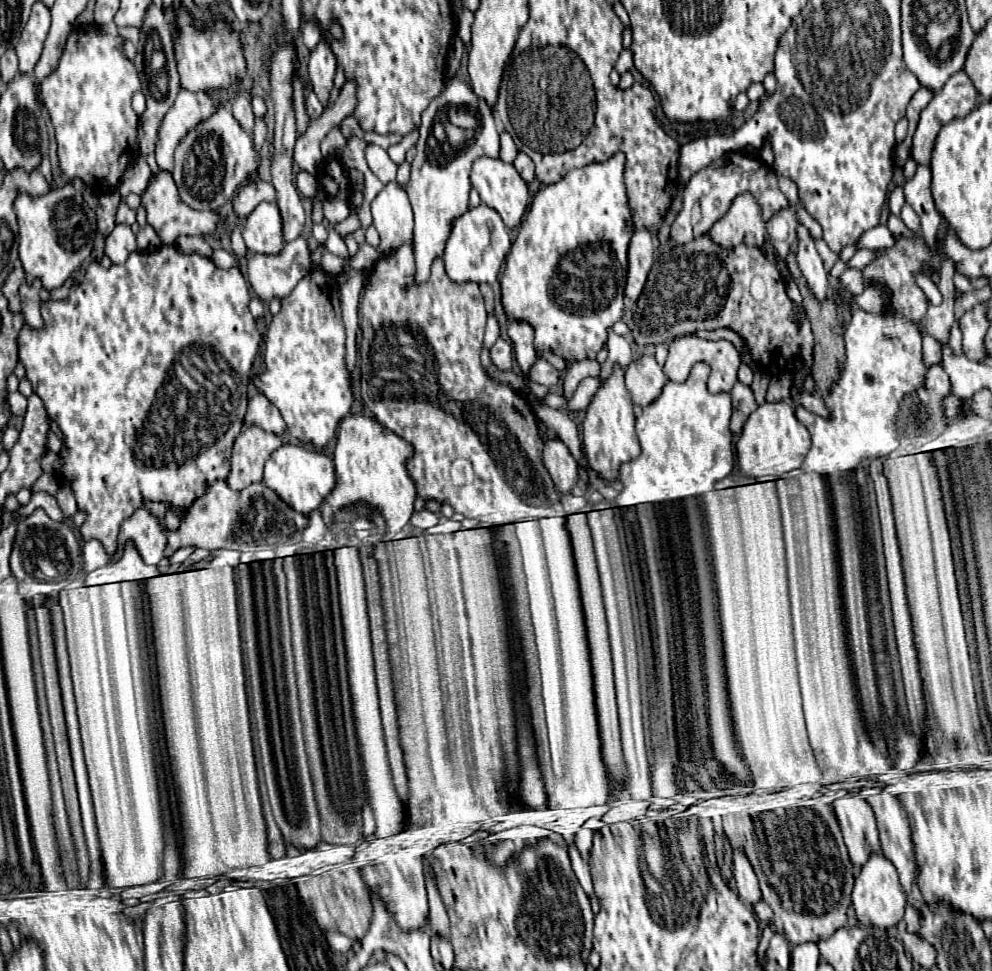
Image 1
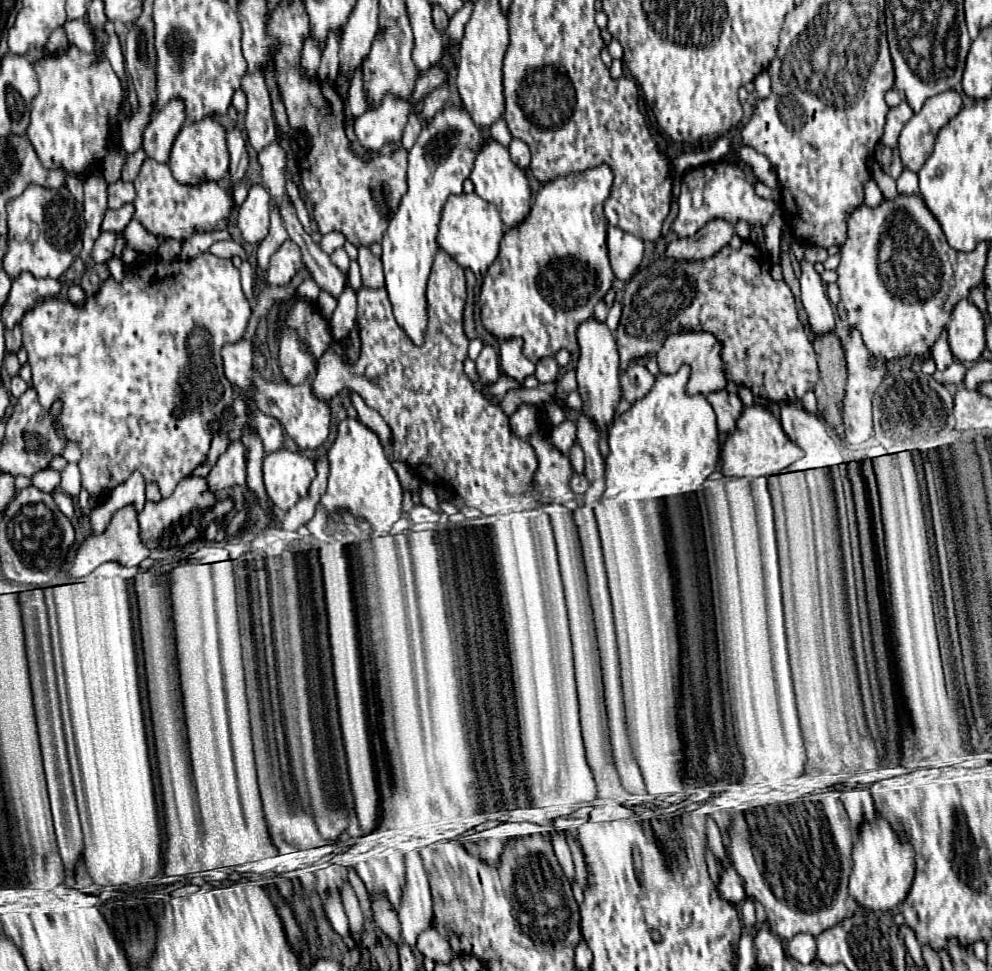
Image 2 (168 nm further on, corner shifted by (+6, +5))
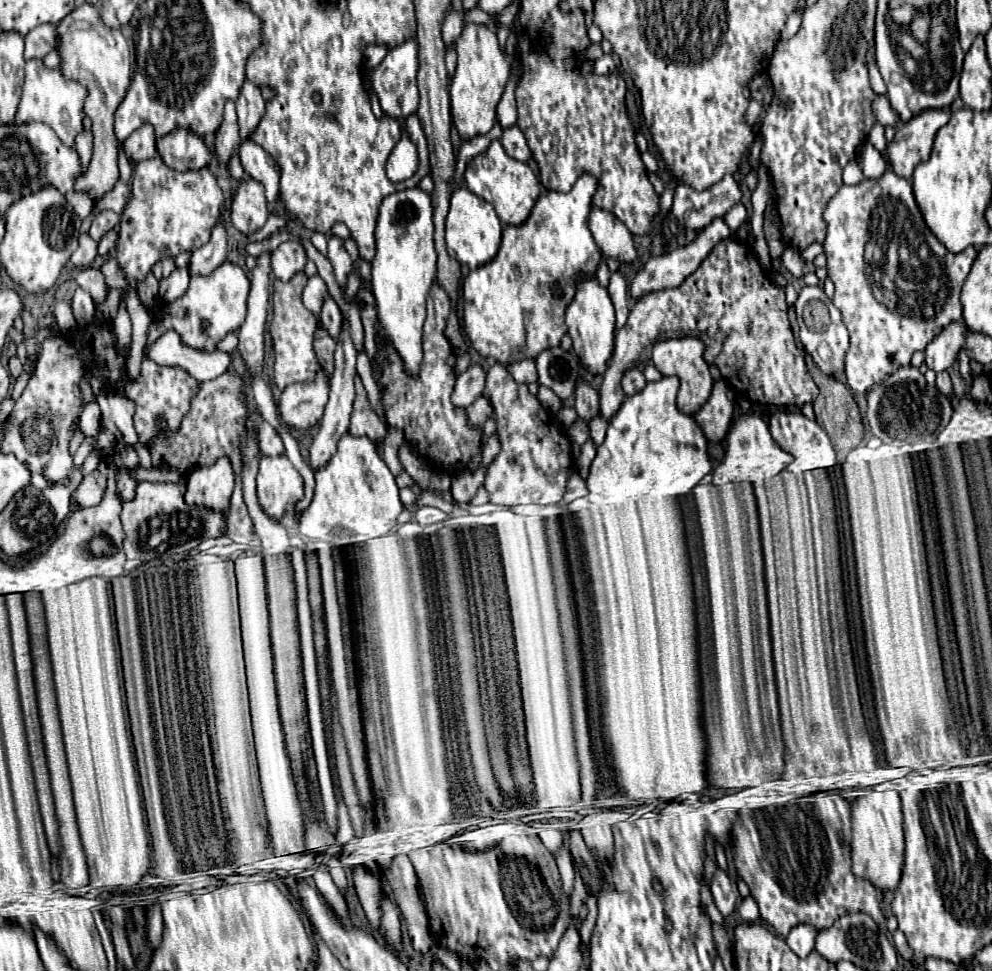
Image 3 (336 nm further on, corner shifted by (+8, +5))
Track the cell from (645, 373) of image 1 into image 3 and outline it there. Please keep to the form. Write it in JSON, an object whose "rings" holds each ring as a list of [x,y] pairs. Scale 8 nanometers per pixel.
{"rings":[[[631,368],[623,374],[623,390],[627,396],[639,392],[641,388],[645,388],[645,384],[647,384],[647,380],[639,368]]]}

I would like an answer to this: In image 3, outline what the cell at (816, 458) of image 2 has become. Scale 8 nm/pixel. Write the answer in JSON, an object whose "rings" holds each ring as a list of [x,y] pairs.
{"rings":[[[777,412],[777,414],[773,414],[771,420],[769,420],[769,432],[771,432],[773,440],[785,452],[789,452],[795,458],[787,466],[789,472],[801,474],[801,472],[807,472],[807,470],[833,468],[835,466],[835,452],[833,452],[833,446],[829,442],[829,436],[825,434],[825,430],[815,420],[805,418],[801,412]]]}

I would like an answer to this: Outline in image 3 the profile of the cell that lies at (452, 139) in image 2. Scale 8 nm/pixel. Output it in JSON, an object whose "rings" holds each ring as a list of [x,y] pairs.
{"rings":[[[419,188],[415,190],[403,190],[389,194],[383,200],[383,206],[379,208],[379,222],[375,228],[375,244],[377,252],[371,260],[371,290],[375,296],[375,310],[377,310],[377,324],[403,360],[403,366],[407,374],[413,378],[419,374],[419,366],[423,360],[421,350],[421,338],[423,338],[423,322],[425,322],[425,302],[429,296],[429,290],[435,282],[435,262],[437,254],[433,248],[433,206],[431,196]]]}

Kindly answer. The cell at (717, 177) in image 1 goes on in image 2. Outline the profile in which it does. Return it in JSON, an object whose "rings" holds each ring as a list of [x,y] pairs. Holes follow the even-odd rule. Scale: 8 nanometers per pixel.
{"rings":[[[719,160],[719,162],[689,170],[683,176],[681,196],[677,202],[679,202],[679,214],[677,214],[671,228],[679,238],[693,236],[705,222],[713,220],[713,218],[723,218],[731,224],[743,220],[743,222],[749,222],[749,226],[755,226],[755,224],[765,226],[777,208],[777,204],[773,200],[759,198],[755,194],[753,184],[747,182],[743,170],[735,162],[727,162],[727,160]],[[695,190],[701,190],[701,194],[703,194],[703,202],[699,206],[693,206],[693,192]]]}

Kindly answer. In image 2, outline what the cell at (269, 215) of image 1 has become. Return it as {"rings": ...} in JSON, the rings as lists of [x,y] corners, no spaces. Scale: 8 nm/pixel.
{"rings":[[[255,184],[249,190],[247,200],[239,208],[237,226],[249,244],[259,244],[267,232],[269,232],[269,208],[271,208],[271,196],[261,186]]]}

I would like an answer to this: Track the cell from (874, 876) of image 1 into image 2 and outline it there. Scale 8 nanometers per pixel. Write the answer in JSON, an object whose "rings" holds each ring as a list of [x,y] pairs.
{"rings":[[[877,816],[875,822],[863,822],[859,840],[853,846],[853,870],[849,876],[849,894],[857,904],[875,912],[891,912],[899,908],[911,890],[913,874],[913,850],[909,844],[899,840],[899,834],[889,826],[889,822],[881,816]]]}

